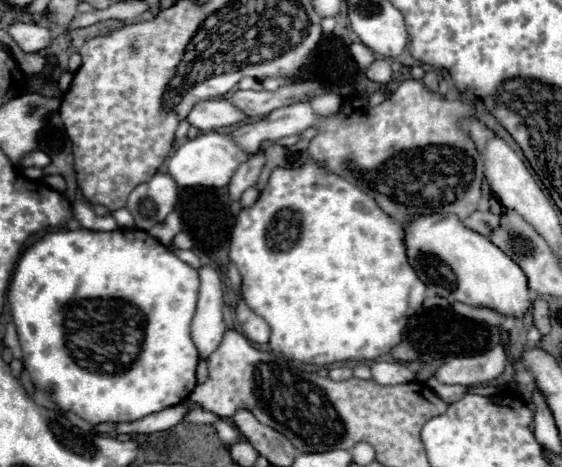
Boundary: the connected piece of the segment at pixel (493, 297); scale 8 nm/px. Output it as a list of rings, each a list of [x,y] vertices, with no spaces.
[[[418,216],[408,224],[406,250],[418,278],[438,296],[470,306],[490,308],[498,314],[524,318],[532,306],[532,292],[522,268],[496,248],[486,236],[466,228],[456,216]]]

